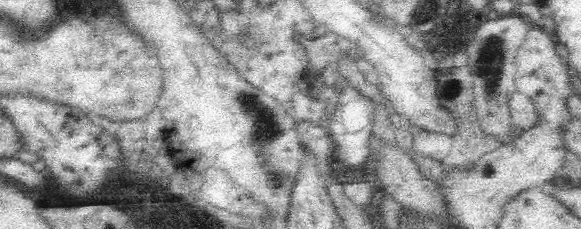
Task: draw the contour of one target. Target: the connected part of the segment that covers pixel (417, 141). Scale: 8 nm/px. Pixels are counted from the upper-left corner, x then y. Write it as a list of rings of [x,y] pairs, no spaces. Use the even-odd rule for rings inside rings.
[[[413,130],[412,149],[420,156],[442,161],[451,151],[452,137],[444,131]]]

